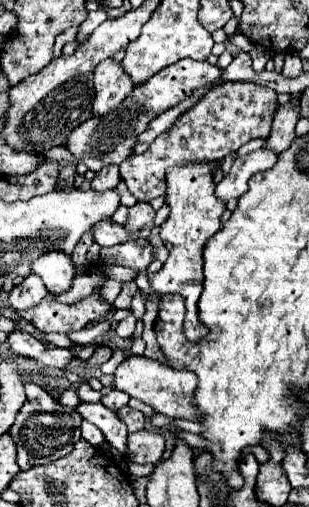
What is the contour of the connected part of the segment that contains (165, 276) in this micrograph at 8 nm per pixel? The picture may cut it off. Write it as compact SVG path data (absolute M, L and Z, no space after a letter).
M185 164L185 166L173 166L165 174L167 180L167 204L171 208L169 218L159 228L161 238L171 242L173 248L169 252L167 262L163 268L155 274L149 274L151 286L161 294L177 292L183 296L187 316L185 316L185 336L191 342L199 342L207 336L207 328L199 322L197 316L197 302L203 292L203 246L205 242L221 230L221 214L225 212L225 202L217 200L215 196L215 180L213 172L217 164Z

